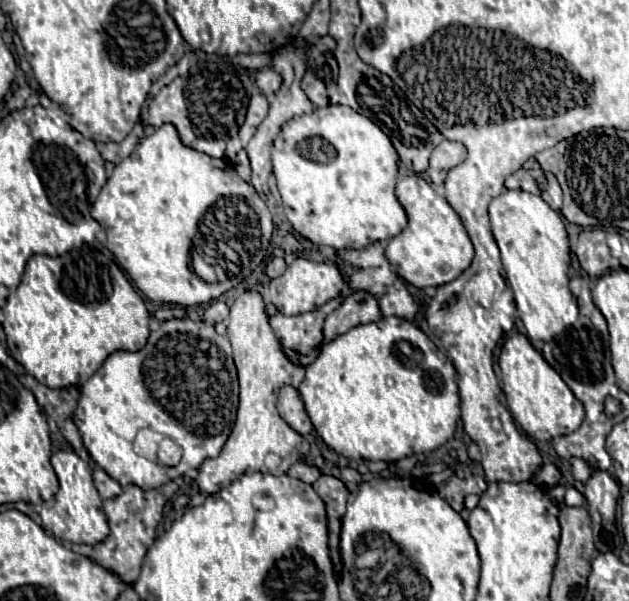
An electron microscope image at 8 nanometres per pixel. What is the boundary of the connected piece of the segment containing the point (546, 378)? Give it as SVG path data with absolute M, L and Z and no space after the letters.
M512 333L498 357L502 391L506 395L510 413L514 421L534 439L550 441L558 435L568 435L576 431L584 419L582 403L572 395L562 377L544 361L544 357L530 345L528 337L522 333Z

